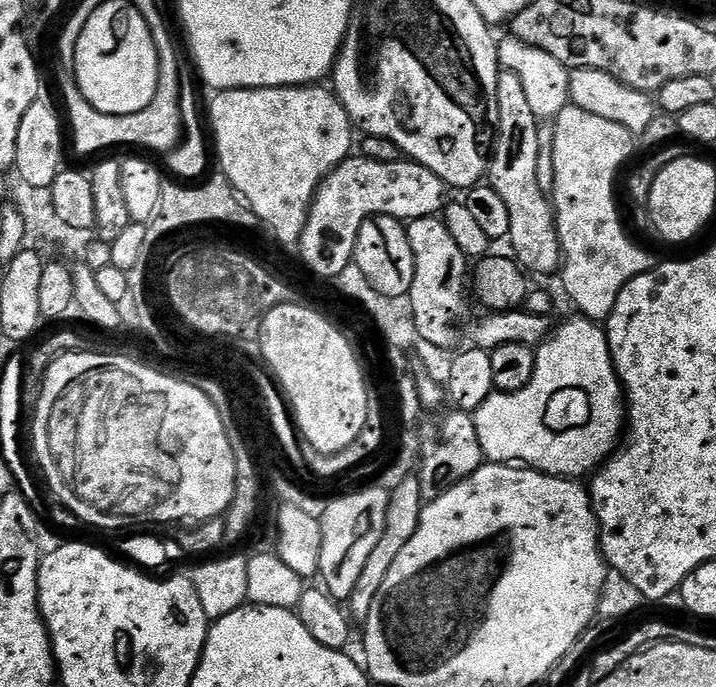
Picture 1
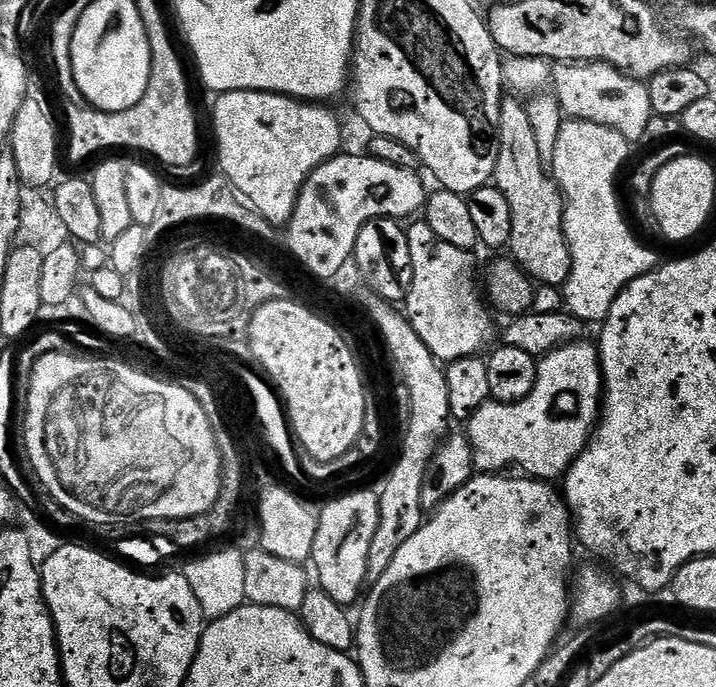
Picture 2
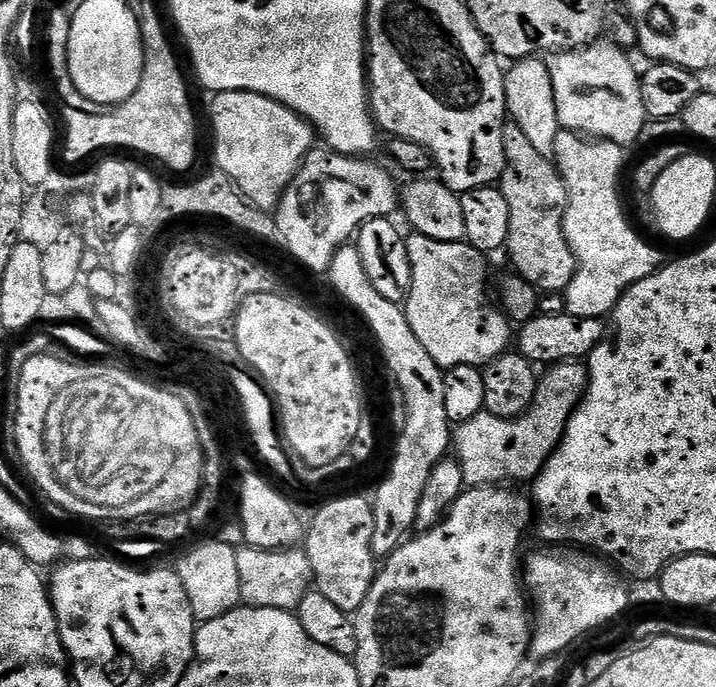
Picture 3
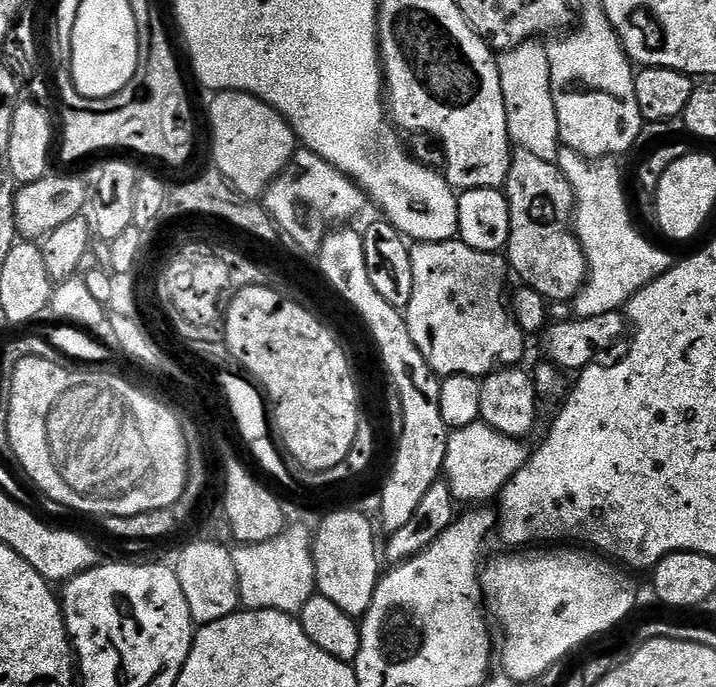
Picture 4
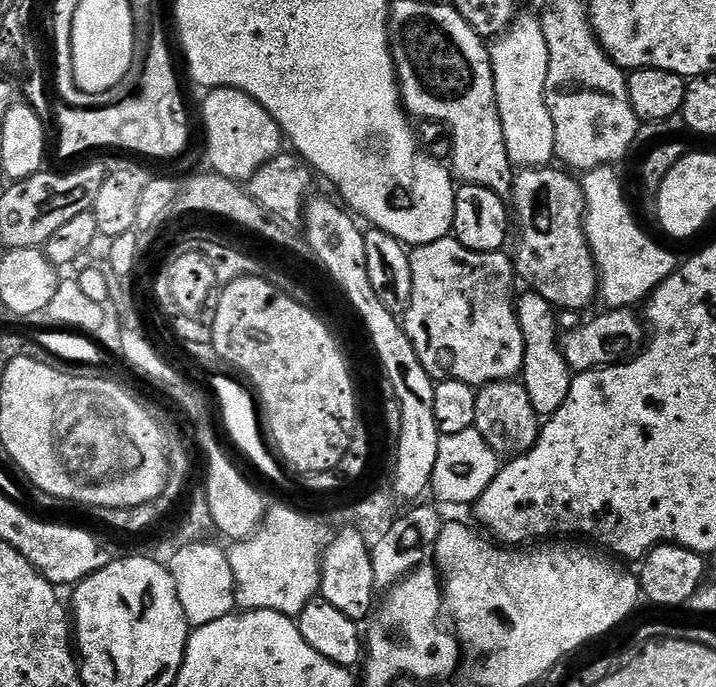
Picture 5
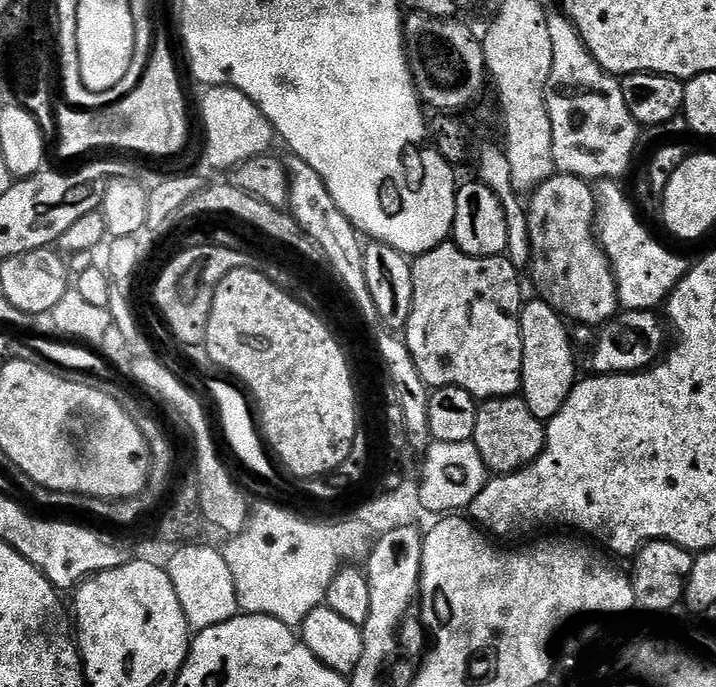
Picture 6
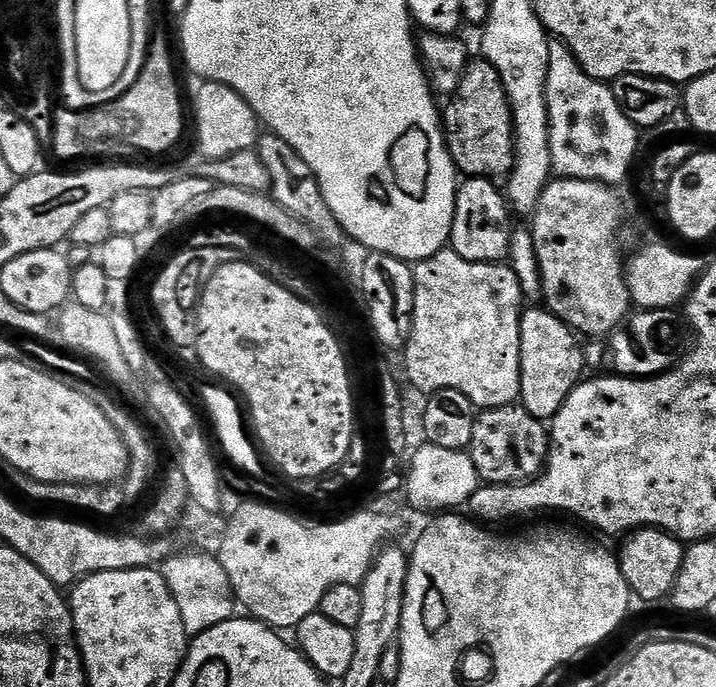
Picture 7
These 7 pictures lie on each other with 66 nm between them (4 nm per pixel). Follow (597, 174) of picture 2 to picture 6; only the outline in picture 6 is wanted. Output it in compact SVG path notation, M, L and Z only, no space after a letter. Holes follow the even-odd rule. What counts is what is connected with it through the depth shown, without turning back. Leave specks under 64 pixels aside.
M601 180L595 185L598 211L594 224L598 229L600 246L612 263L620 308L626 312L651 312L667 301L668 295L676 289L678 282L682 282L690 264L682 257L675 256L666 245L659 244L648 233L647 226L636 217L627 194L620 186L615 180Z

